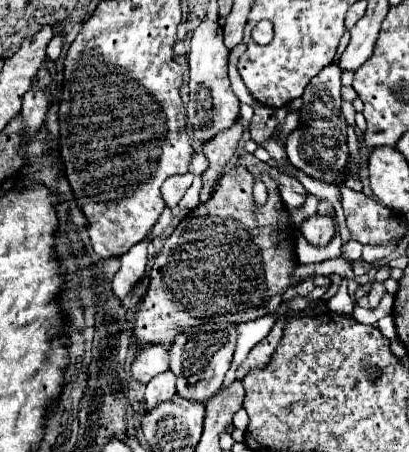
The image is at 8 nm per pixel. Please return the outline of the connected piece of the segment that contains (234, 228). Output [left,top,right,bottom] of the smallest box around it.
[135,165,297,347]

